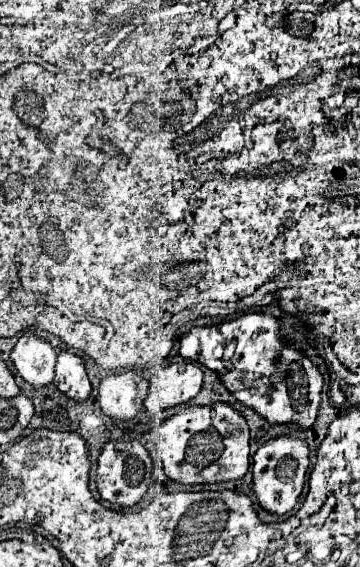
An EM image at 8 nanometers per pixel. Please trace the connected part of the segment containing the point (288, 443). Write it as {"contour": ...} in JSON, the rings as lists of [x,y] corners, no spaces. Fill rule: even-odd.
{"contour":[[[278,436],[258,448],[258,452],[252,458],[252,488],[264,510],[282,516],[296,506],[308,470],[308,452],[308,446],[296,436]]]}

